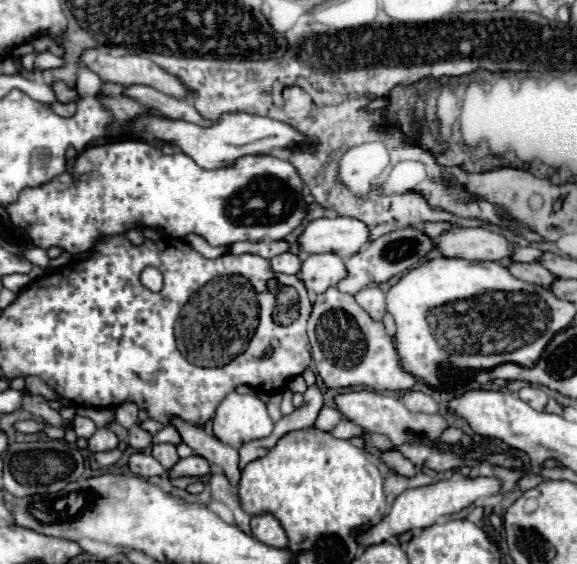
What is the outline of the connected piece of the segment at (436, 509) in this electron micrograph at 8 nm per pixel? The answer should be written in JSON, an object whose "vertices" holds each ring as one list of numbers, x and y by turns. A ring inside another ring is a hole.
{"vertices":[[458,471,452,475,452,479,448,481,438,481,430,487,420,487,420,489,410,489,404,491,392,505,392,511,374,527,370,527,368,531,358,535,358,543,360,545,374,545,374,543,382,543,392,535,400,535,404,531,412,531,412,529,424,529,434,525,436,521,460,511,462,507,472,505,476,499,480,497,490,497,496,495,500,491,500,481,494,477,478,477,478,479,470,479,460,475]]}

